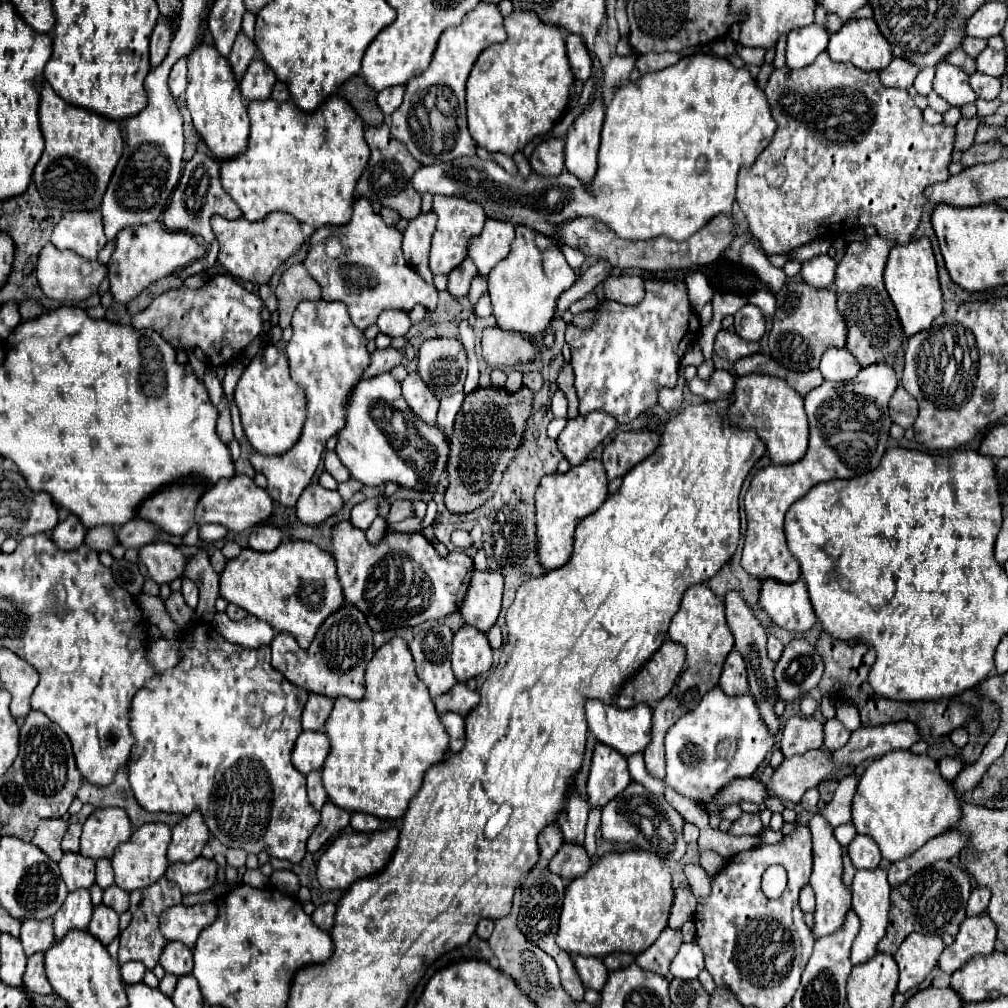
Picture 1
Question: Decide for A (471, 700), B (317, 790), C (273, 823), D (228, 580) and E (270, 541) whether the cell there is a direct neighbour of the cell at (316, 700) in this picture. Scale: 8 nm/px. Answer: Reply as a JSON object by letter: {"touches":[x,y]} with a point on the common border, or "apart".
{"A":"apart","B":"apart","C":{"touches":[301,713]},"D":"apart","E":"apart"}

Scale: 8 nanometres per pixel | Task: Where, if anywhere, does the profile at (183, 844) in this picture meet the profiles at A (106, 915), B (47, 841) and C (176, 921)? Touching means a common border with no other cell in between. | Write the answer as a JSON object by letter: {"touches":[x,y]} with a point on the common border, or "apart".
{"A":"apart","B":"apart","C":"apart"}

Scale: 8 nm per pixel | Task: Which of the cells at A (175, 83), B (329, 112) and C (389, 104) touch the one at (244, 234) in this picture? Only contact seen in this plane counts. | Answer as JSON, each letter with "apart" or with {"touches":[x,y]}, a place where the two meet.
{"A":"apart","B":{"touches":[271,213]},"C":"apart"}

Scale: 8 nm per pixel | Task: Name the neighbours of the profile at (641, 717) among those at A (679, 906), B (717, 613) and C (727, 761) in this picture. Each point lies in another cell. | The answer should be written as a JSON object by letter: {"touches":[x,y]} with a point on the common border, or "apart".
{"A":"apart","B":{"touches":[650,730]},"C":{"touches":[634,753]}}

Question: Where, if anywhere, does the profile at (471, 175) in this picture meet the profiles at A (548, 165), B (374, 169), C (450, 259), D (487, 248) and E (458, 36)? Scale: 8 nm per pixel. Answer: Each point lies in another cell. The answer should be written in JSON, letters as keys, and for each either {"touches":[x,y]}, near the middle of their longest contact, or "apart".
{"A":{"touches":[548,176]},"B":{"touches":[412,184]},"C":{"touches":[466,199]},"D":{"touches":[501,221]},"E":{"touches":[460,157]}}

